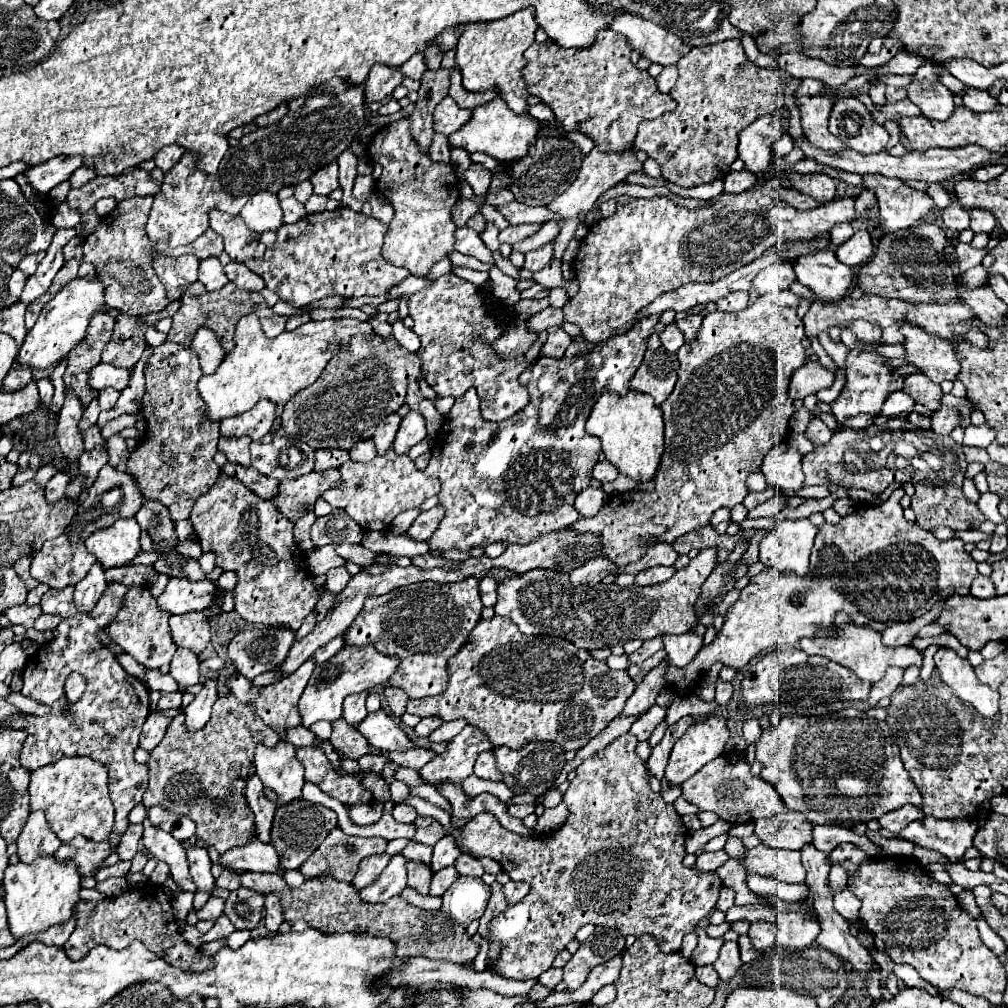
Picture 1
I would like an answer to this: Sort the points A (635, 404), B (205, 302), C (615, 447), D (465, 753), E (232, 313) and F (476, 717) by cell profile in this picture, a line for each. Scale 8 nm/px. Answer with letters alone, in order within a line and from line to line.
A C
B E
D
F

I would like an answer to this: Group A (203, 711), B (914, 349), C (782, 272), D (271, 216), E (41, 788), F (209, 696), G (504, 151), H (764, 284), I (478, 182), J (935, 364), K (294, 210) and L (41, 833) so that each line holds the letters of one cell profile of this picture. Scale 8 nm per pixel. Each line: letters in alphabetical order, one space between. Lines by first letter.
A F
B J
C H
D
E
G
I
K
L

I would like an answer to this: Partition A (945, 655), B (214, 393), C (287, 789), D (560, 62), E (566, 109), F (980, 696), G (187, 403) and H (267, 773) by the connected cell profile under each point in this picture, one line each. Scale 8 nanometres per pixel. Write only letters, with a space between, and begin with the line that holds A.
A F
B
C H
D E
G

